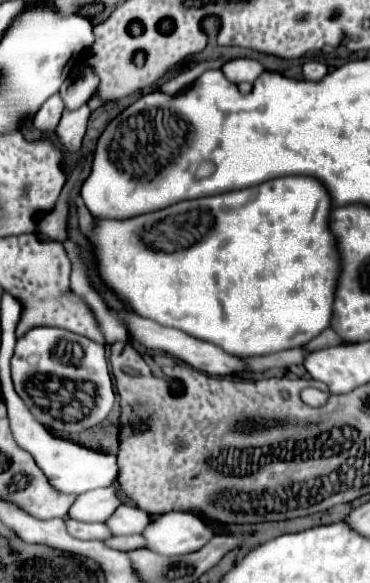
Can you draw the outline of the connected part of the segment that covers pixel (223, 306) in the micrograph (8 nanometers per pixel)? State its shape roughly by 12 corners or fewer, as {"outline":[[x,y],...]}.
{"outline":[[287,175],[95,223],[137,315],[231,355],[331,327],[337,241]]}

